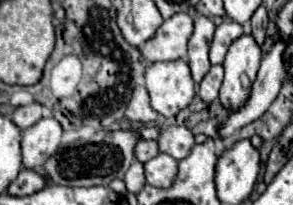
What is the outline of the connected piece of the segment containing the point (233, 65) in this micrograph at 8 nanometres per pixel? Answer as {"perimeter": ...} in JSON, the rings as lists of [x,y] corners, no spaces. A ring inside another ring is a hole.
{"perimeter":[[[252,35],[238,37],[224,59],[224,81],[220,87],[220,103],[226,109],[238,109],[250,93],[250,85],[256,79],[262,51]]]}

